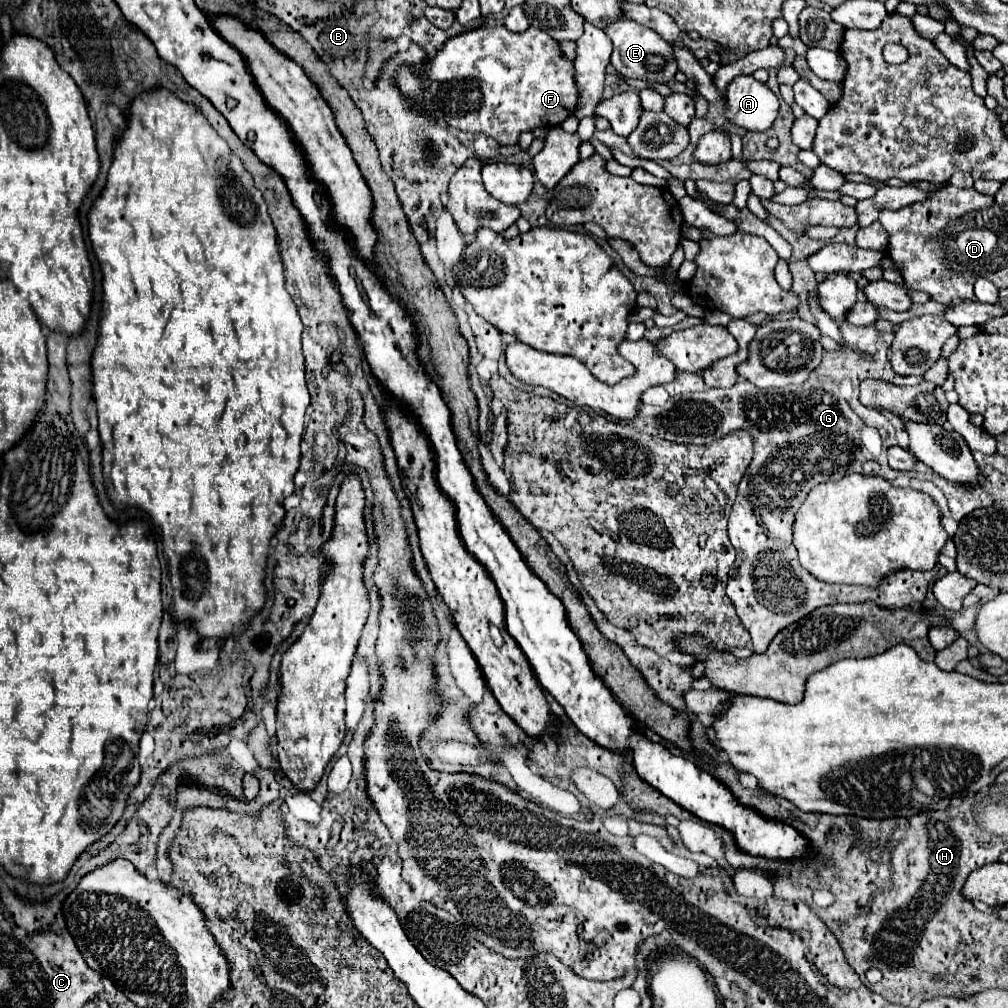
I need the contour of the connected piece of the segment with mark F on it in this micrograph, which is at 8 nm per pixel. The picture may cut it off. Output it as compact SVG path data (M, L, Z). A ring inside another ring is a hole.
M480 26L476 30L462 32L446 40L438 52L428 56L420 74L414 74L406 64L402 64L402 72L394 78L394 84L402 96L414 104L414 112L422 110L422 114L432 120L438 116L438 122L456 130L486 134L500 146L514 146L522 132L536 126L554 128L562 124L568 116L572 116L578 100L572 62L560 54L554 38L532 26L522 34L510 32L506 26Z

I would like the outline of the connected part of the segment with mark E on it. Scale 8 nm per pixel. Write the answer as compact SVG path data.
M620 18L618 22L610 22L604 28L604 32L614 44L610 64L624 78L640 78L640 80L656 82L656 84L662 84L662 82L668 82L674 78L676 62L672 58L672 46L668 46L668 42L662 36L658 36L654 30L644 28L642 24L636 24L632 20Z

